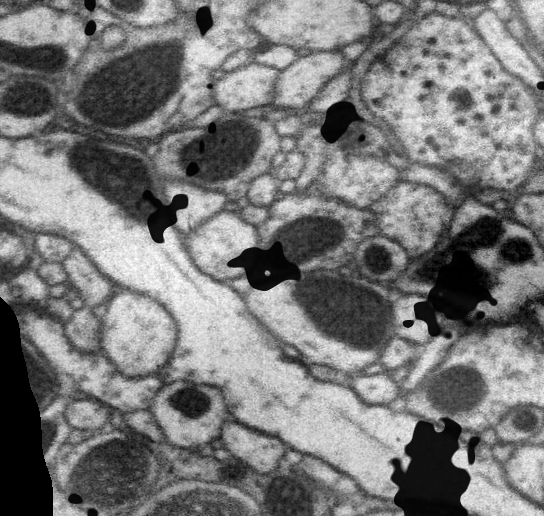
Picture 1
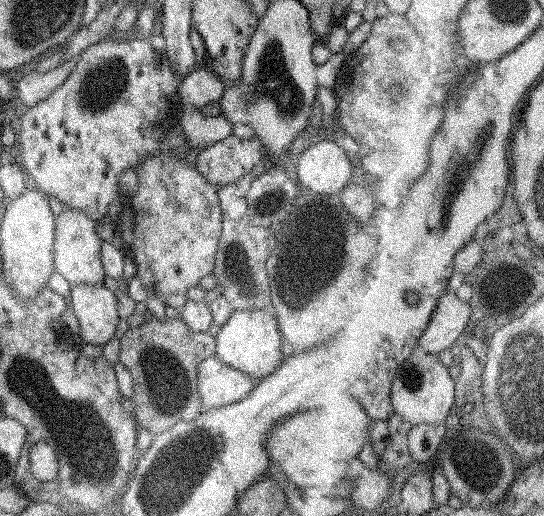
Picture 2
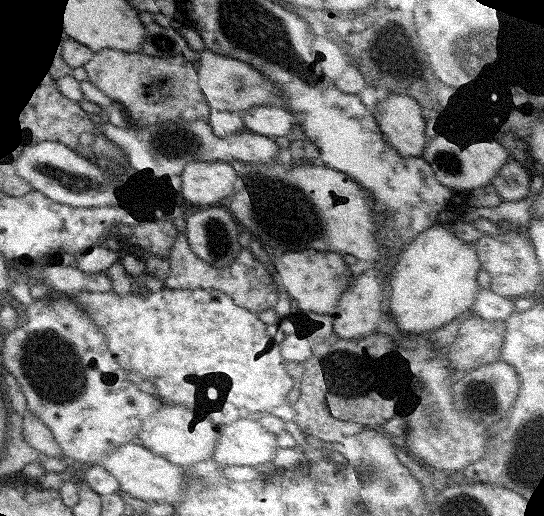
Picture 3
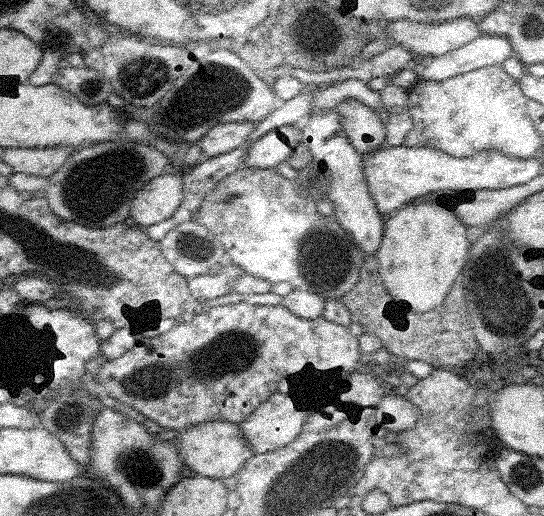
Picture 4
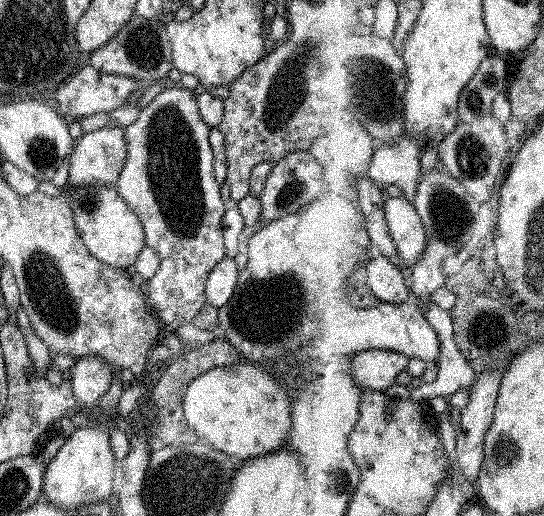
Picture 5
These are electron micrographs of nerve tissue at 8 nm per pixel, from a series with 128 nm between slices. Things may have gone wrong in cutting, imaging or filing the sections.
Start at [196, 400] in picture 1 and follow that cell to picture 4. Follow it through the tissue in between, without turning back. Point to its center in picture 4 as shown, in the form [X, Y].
[486, 50]

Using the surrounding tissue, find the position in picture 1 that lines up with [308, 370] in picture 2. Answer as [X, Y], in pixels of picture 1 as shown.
[215, 307]

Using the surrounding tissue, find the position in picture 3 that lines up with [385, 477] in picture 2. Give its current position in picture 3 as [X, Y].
[518, 223]

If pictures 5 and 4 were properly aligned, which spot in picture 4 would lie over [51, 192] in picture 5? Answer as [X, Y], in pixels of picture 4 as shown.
[232, 488]

